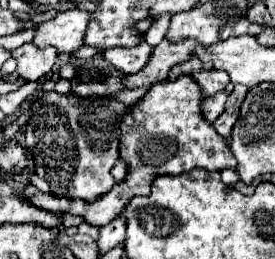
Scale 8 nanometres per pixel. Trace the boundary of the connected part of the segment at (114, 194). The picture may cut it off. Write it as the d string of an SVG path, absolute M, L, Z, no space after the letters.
M182 75L176 81L156 83L146 97L134 105L120 123L120 157L128 161L128 175L124 183L112 187L110 193L102 195L94 203L82 203L80 199L58 199L58 195L48 195L38 191L36 185L24 185L26 197L40 209L52 213L72 213L84 217L86 223L102 227L110 223L126 207L128 199L134 195L148 195L150 183L156 175L180 175L190 169L236 169L236 159L228 147L228 141L218 135L218 131L202 115L202 89L190 75Z

